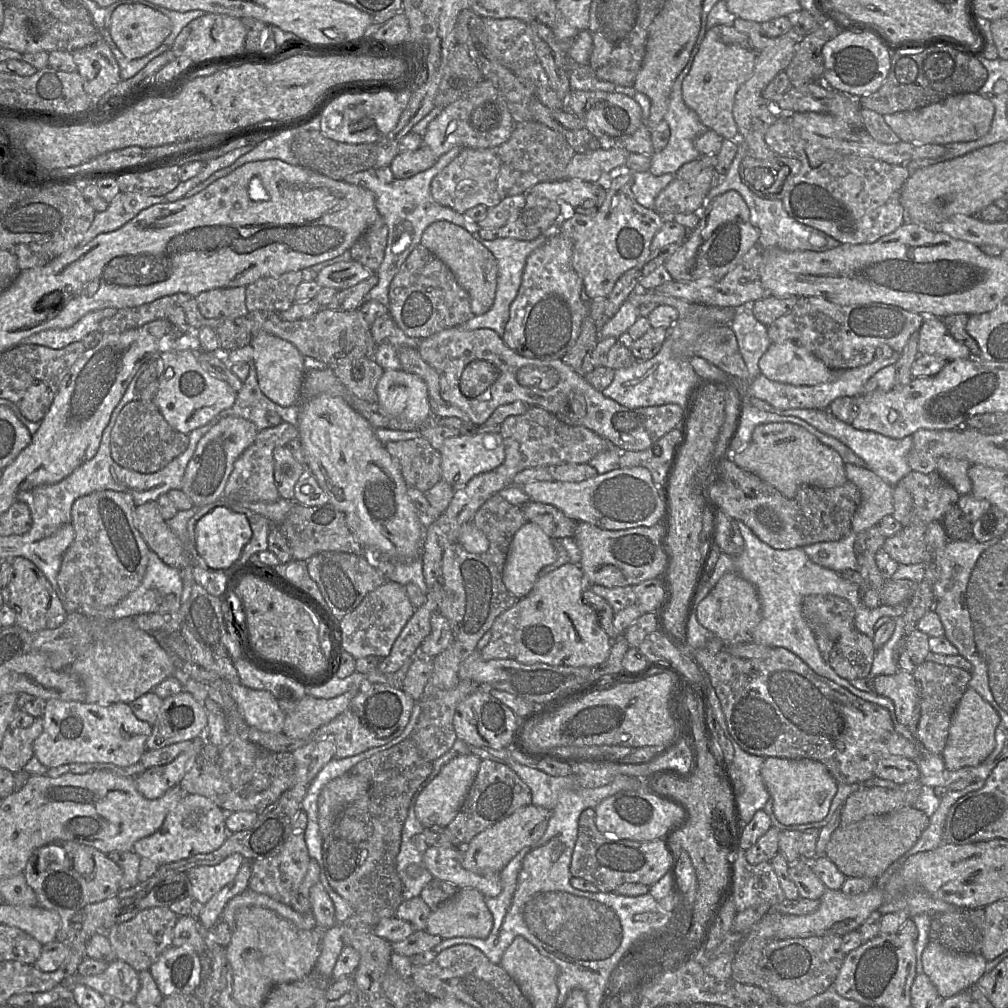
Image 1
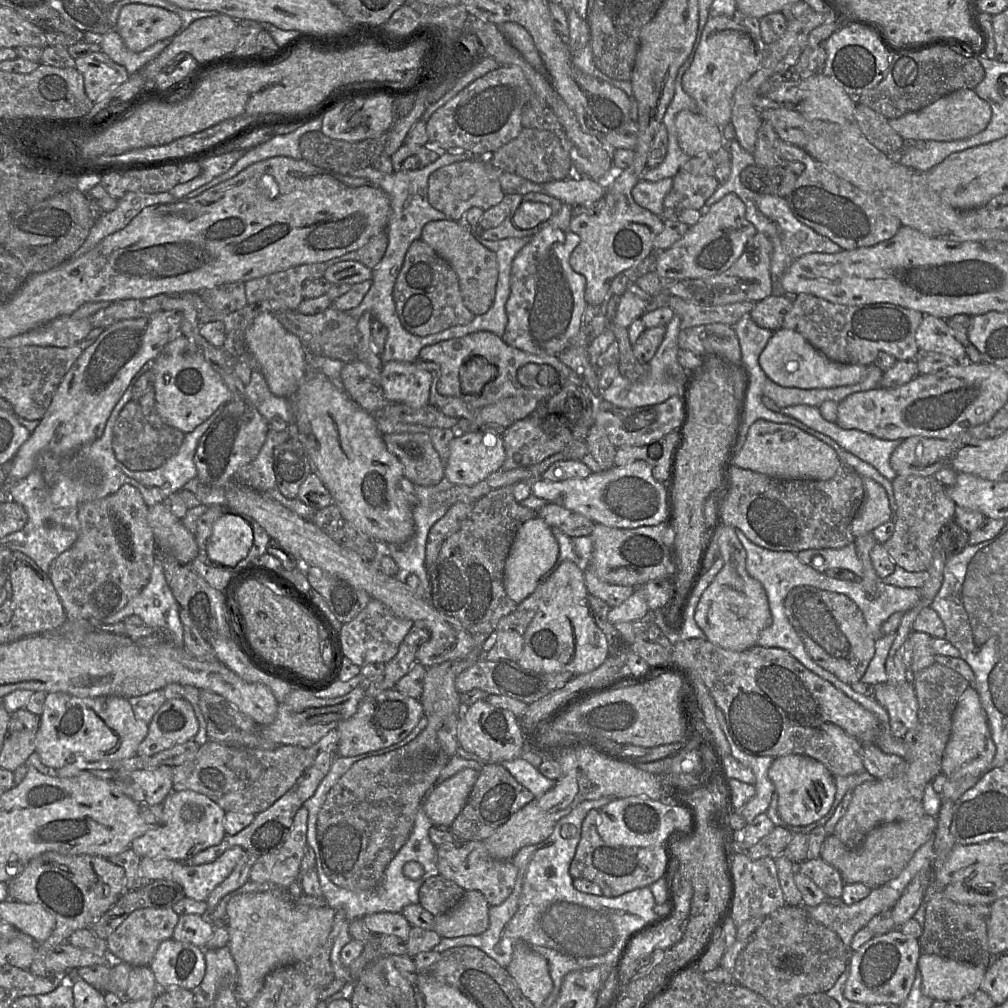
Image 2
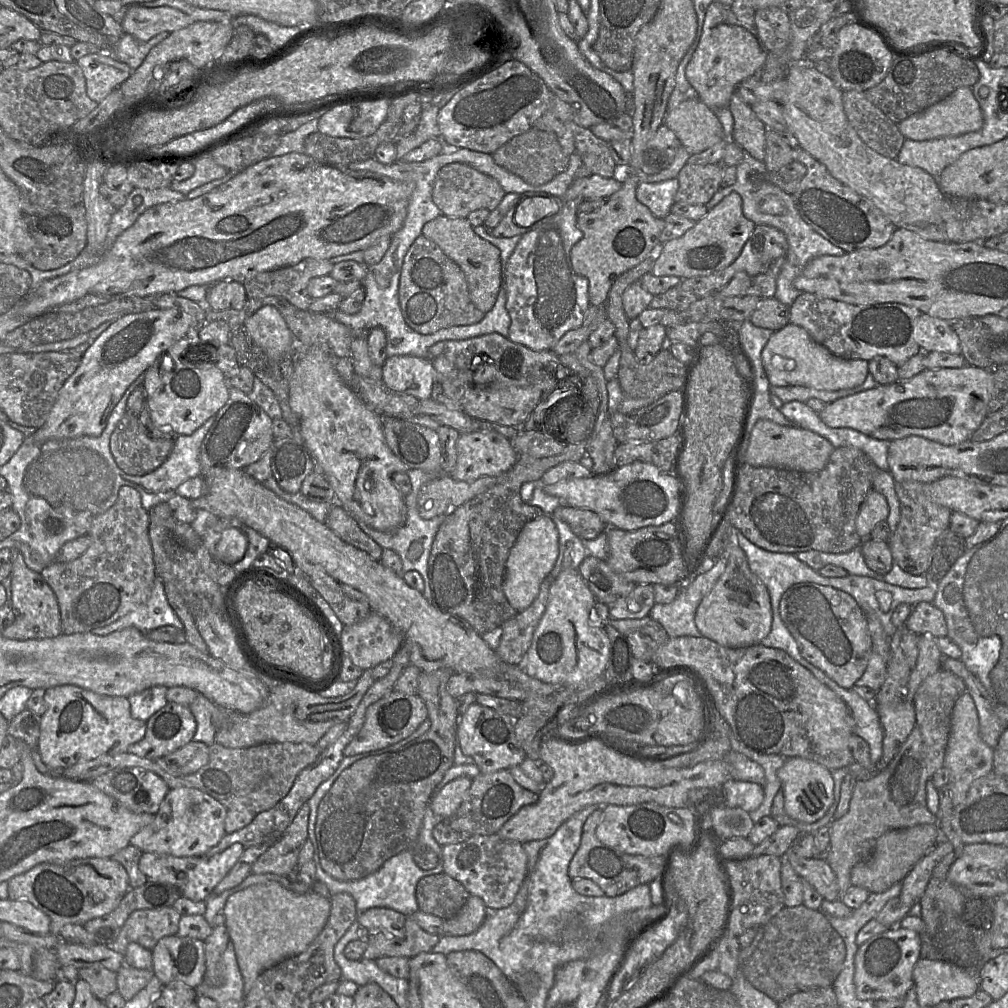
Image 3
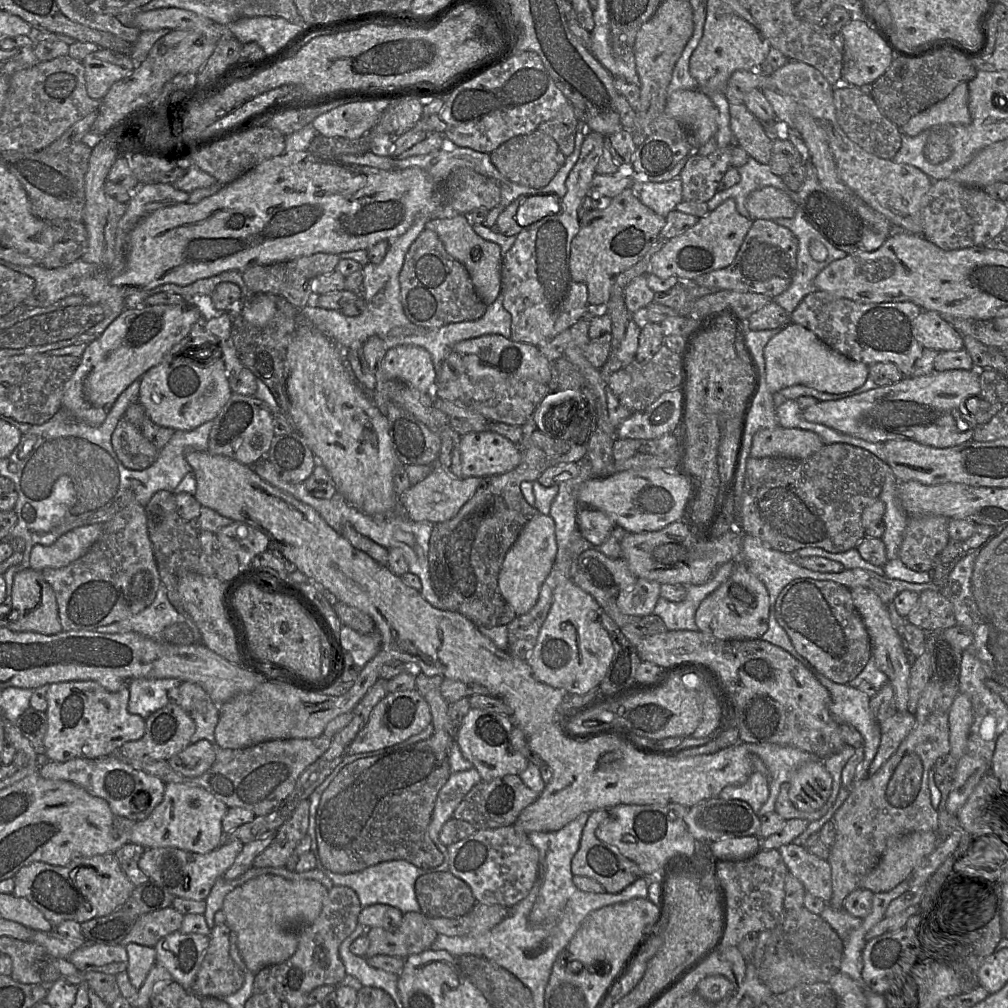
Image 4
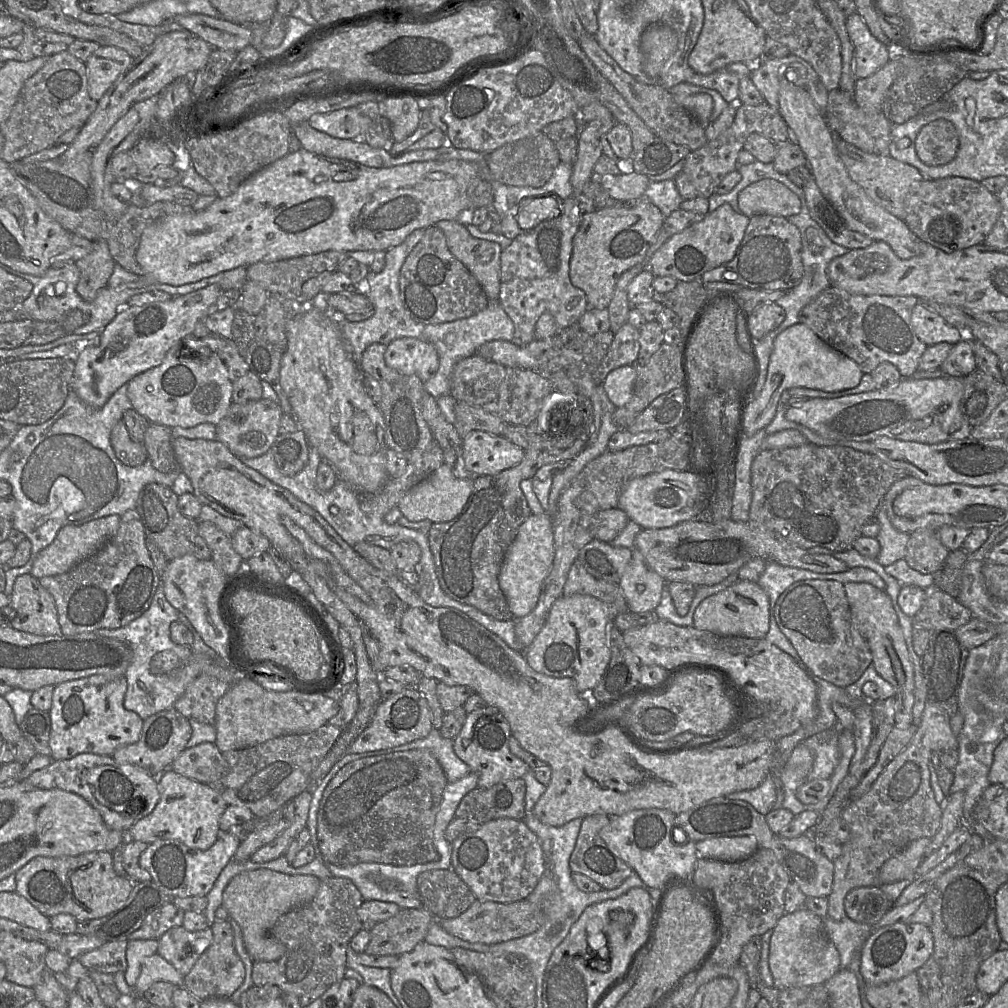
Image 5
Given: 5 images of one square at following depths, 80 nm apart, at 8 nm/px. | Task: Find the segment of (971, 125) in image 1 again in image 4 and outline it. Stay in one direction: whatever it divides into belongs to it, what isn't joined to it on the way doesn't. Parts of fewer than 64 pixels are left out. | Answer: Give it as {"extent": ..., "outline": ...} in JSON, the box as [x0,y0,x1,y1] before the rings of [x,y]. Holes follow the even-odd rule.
{"extent":[901,83,971,137],"outline":[[[960,83],[944,100],[913,116],[901,127],[901,132],[914,137],[937,125],[970,124],[971,115],[968,108],[968,98],[968,84]]]}

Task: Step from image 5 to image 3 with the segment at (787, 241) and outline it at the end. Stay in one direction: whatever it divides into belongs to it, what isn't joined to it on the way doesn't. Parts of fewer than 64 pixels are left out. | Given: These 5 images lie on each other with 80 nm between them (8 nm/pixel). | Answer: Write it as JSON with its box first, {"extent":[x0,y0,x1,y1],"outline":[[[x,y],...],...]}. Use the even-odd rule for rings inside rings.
{"extent":[679,225,787,298],"outline":[[[756,225],[740,255],[732,264],[709,275],[682,279],[679,286],[682,291],[695,295],[697,298],[710,296],[772,298],[775,297],[777,278],[786,260],[787,251],[787,238],[780,230],[768,225]]]}

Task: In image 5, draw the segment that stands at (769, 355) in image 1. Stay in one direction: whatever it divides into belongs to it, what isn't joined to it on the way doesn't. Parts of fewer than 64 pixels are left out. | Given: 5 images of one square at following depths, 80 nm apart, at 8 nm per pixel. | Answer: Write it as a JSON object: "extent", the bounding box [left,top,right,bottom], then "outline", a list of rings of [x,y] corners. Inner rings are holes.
{"extent":[743,323,863,436],"outline":[[[797,323],[783,332],[775,339],[770,355],[767,377],[763,389],[756,397],[751,397],[744,414],[743,436],[752,436],[765,429],[775,417],[780,405],[780,398],[785,390],[791,388],[809,388],[824,392],[837,392],[855,388],[859,385],[863,372],[859,365],[821,340],[808,326]]]}

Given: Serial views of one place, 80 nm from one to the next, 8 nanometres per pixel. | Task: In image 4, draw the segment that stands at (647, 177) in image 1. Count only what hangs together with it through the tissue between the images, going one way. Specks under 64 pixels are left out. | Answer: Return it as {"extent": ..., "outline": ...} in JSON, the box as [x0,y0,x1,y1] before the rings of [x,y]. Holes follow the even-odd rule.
{"extent":[634,177,683,218],"outline":[[[679,177],[665,182],[637,179],[634,189],[644,205],[664,218],[683,201],[682,182]]]}

